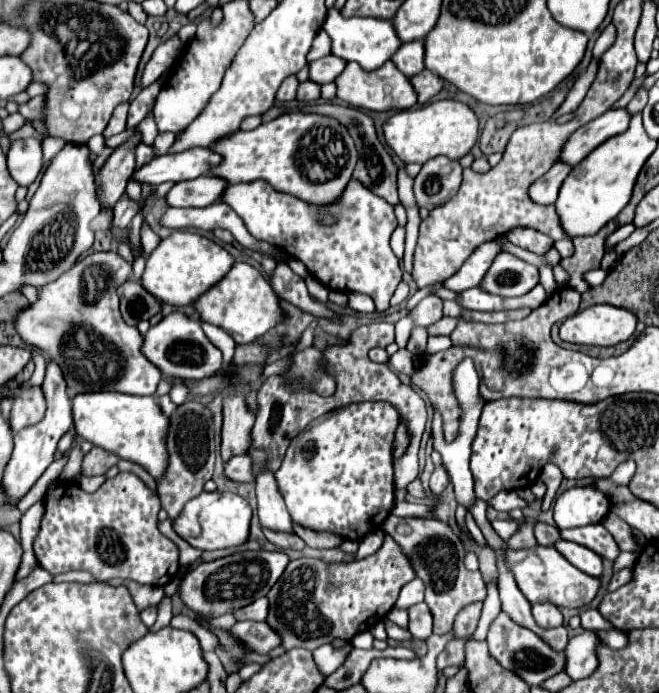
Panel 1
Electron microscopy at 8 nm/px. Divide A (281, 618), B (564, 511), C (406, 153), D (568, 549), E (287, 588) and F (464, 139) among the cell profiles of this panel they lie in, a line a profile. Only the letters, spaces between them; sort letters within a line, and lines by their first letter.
A E
B
C F
D

